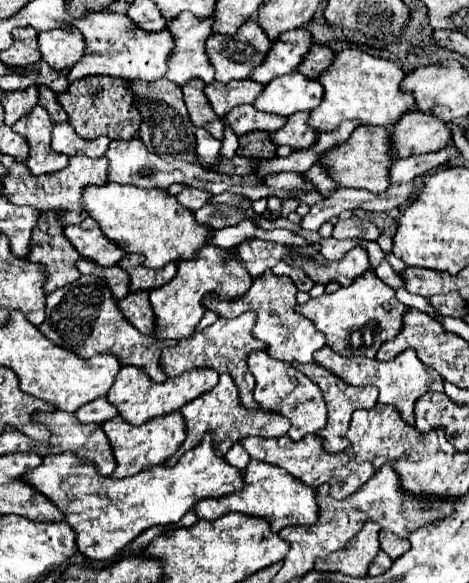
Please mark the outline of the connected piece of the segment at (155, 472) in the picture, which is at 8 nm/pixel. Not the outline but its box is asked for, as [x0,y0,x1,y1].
[22,435,242,561]

